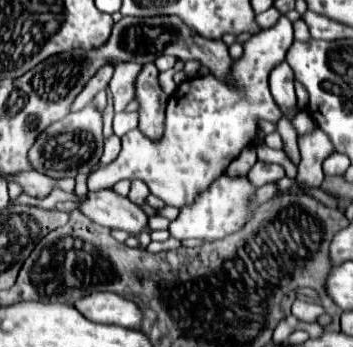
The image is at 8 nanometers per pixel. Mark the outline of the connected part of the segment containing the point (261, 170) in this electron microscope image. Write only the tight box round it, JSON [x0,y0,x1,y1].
[248,161,286,187]

